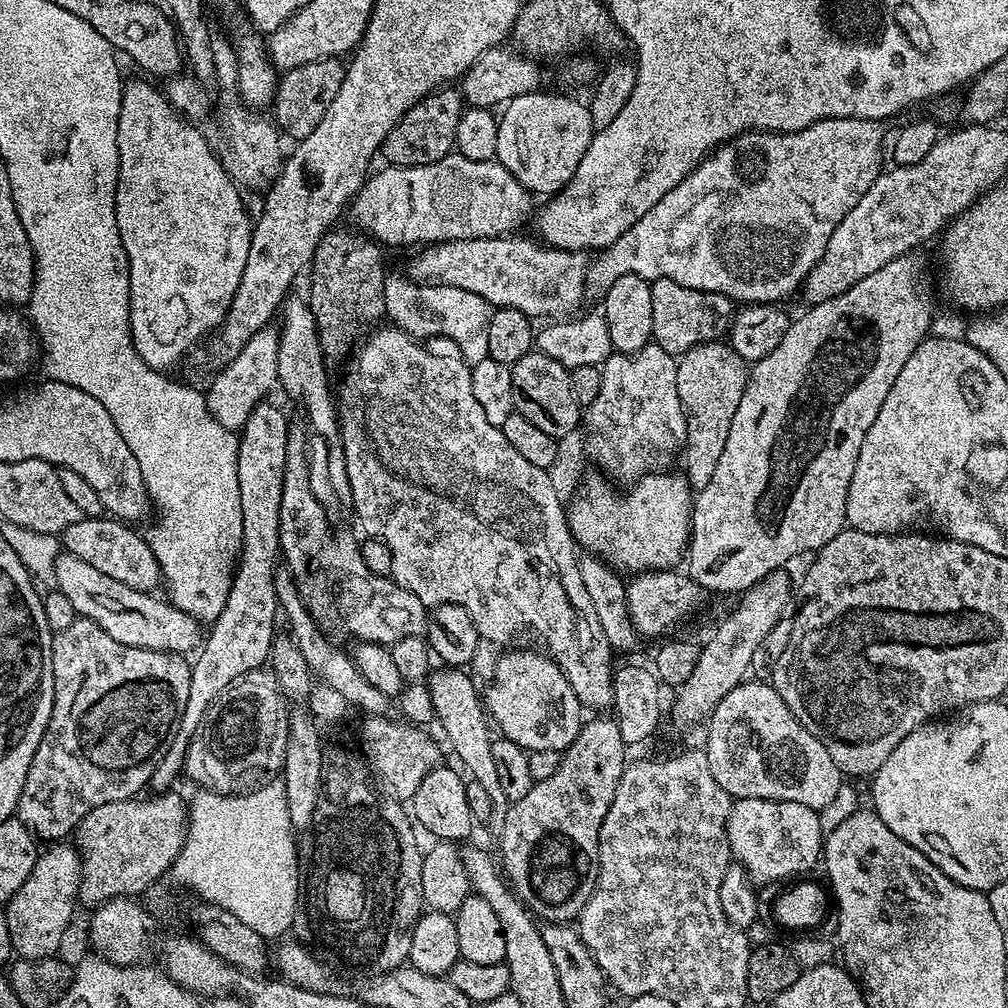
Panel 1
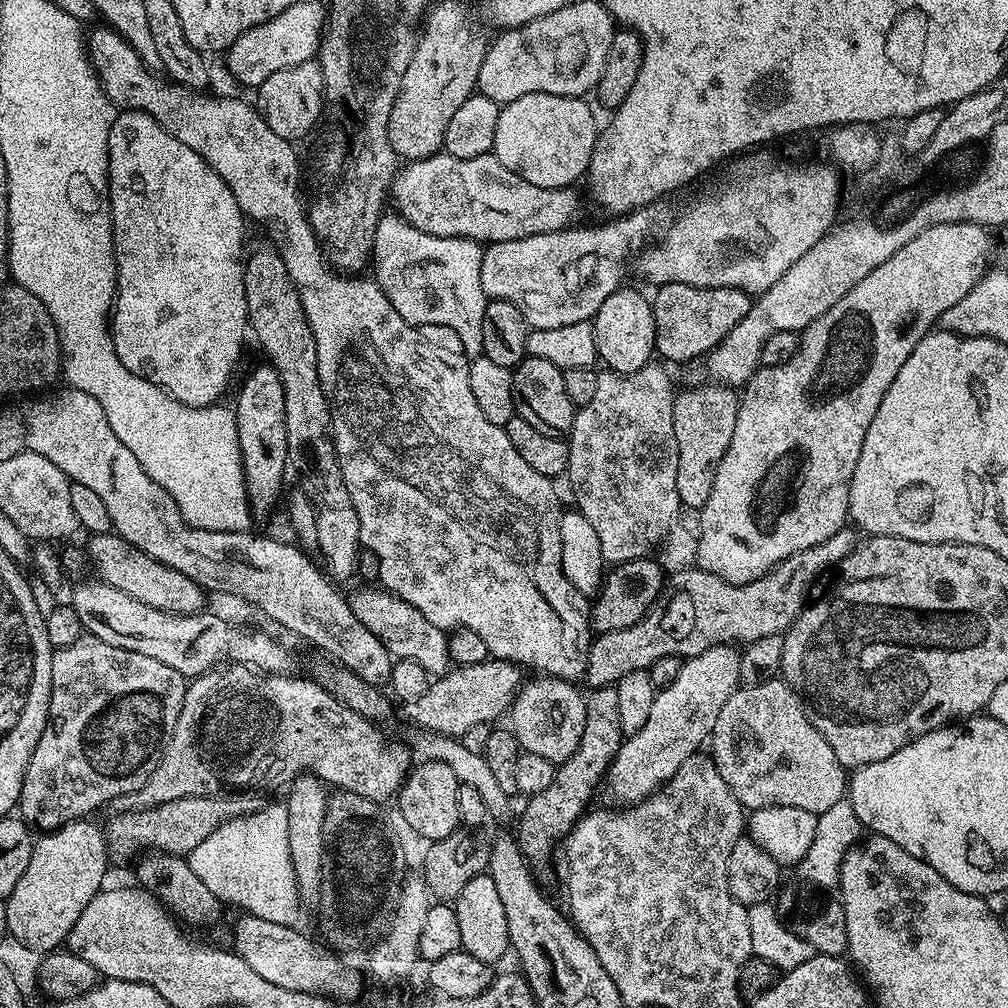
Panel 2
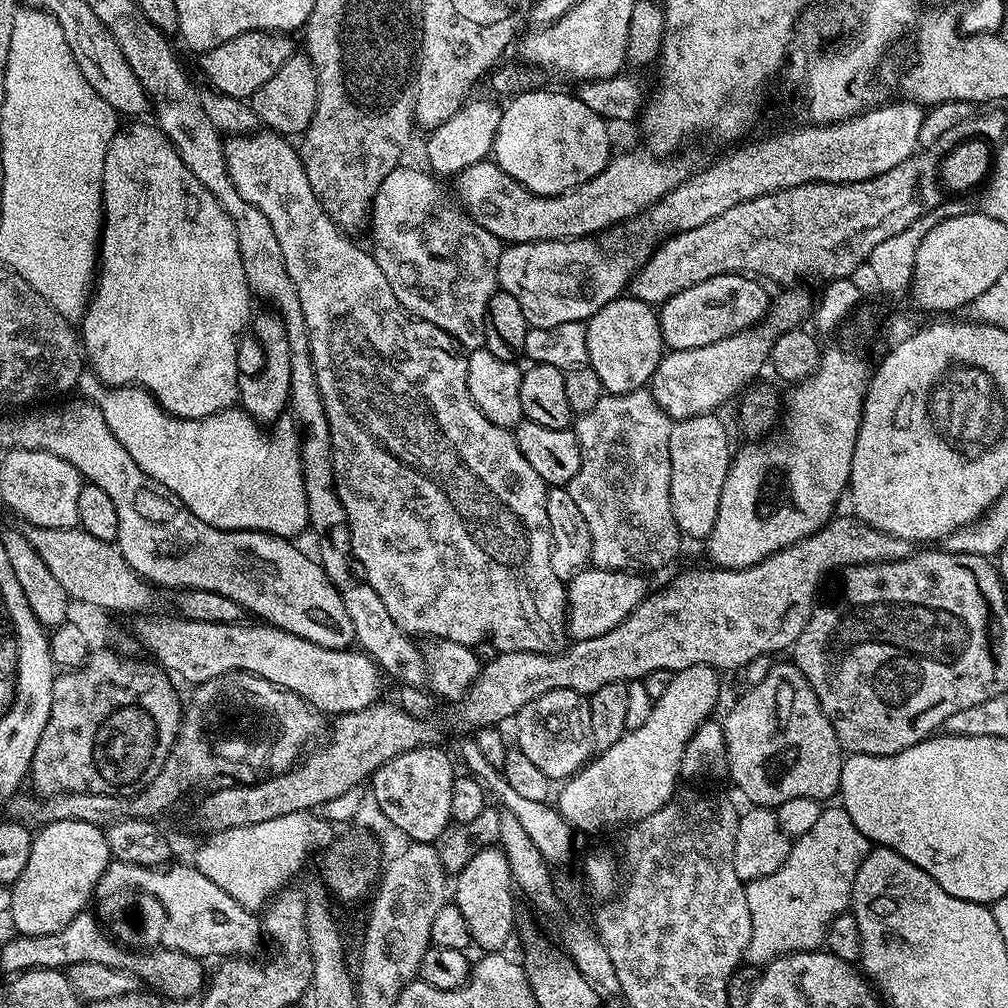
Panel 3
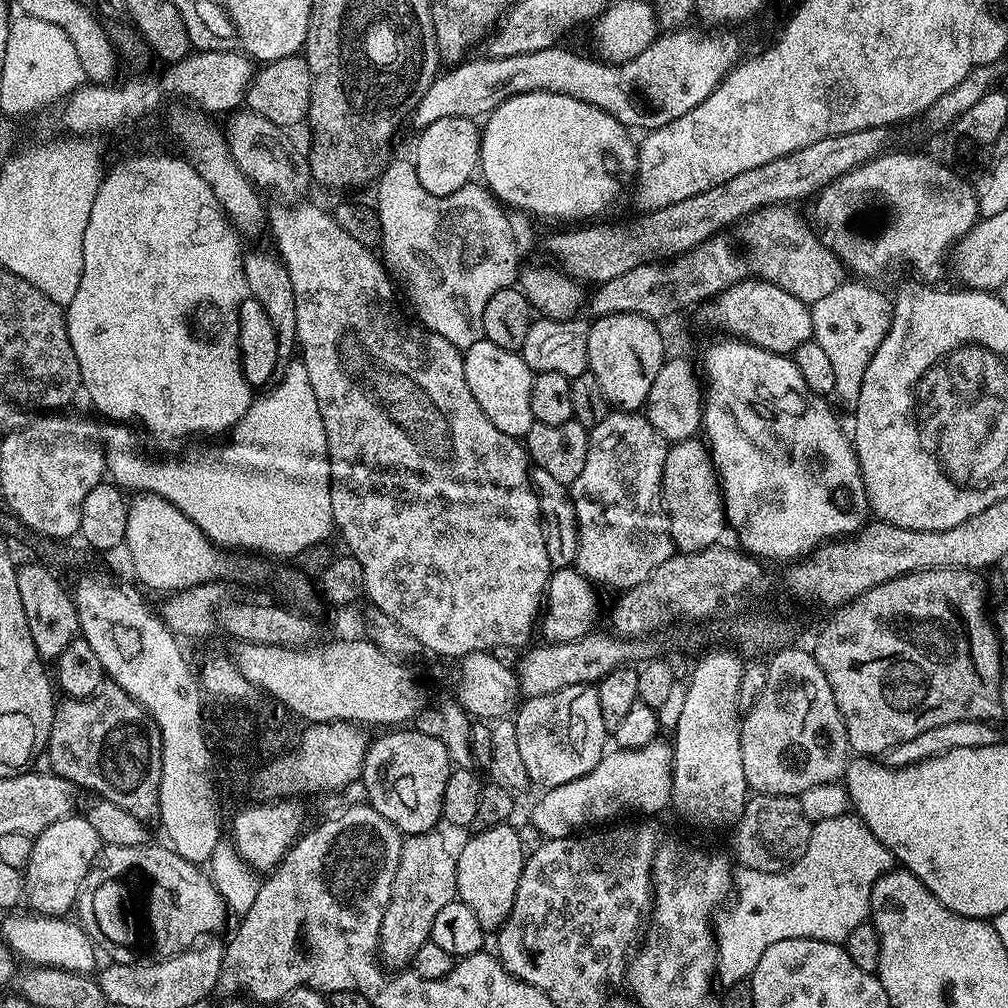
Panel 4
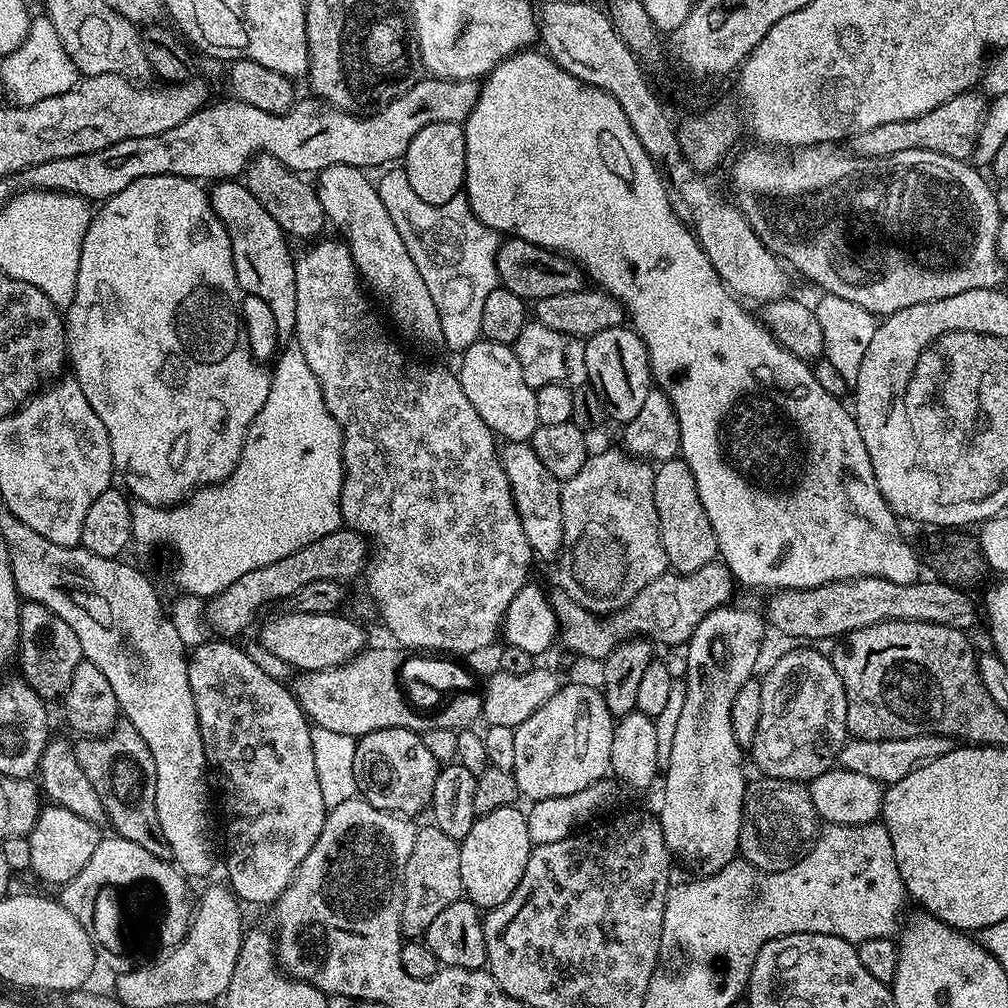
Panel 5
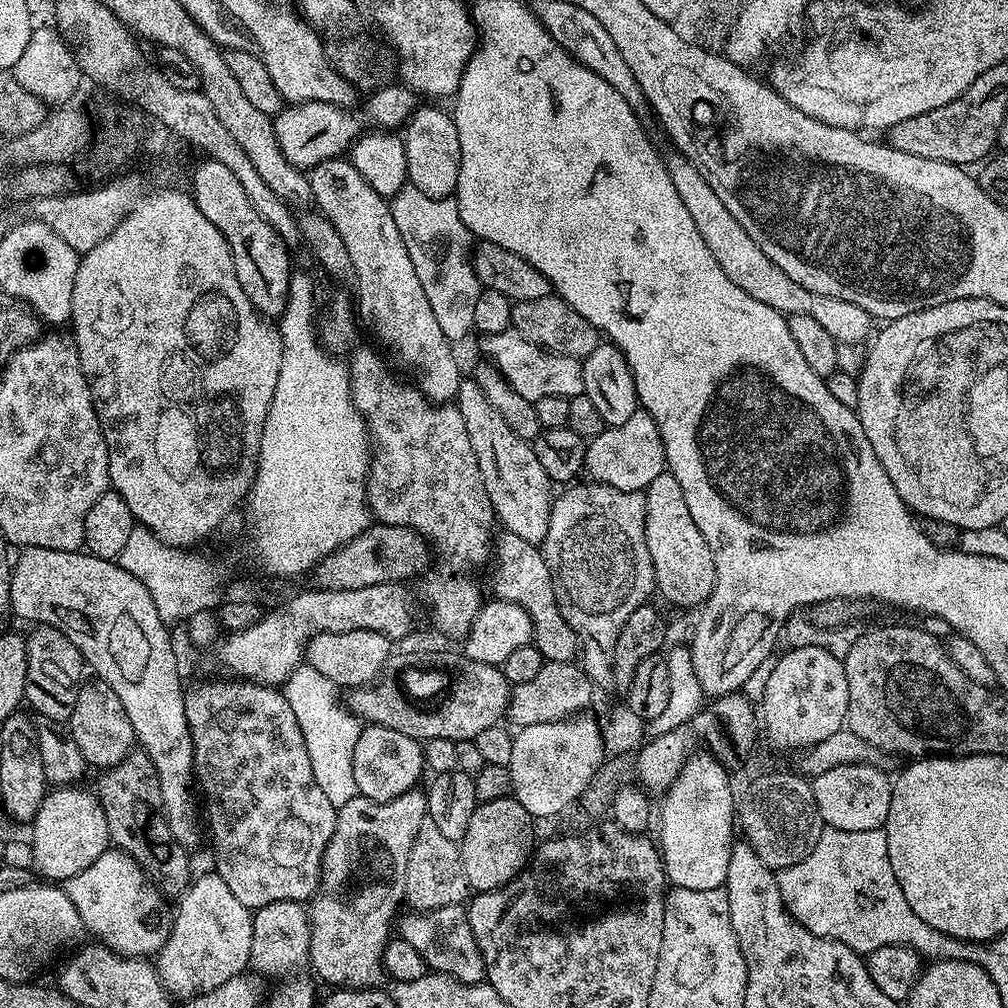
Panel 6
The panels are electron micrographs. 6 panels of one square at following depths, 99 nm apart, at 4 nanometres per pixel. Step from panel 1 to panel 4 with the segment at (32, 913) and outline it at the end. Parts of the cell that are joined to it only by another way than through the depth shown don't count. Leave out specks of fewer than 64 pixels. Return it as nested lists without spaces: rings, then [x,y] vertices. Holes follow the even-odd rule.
[[[73,814],[54,822],[54,826],[46,826],[46,830],[42,830],[39,836],[33,839],[30,862],[22,872],[26,904],[32,907],[29,909],[38,916],[67,917],[68,911],[71,913],[76,907],[76,897],[79,894],[80,887],[87,876],[87,872],[91,870],[101,847],[98,834],[94,834],[94,826],[90,826],[87,815]]]

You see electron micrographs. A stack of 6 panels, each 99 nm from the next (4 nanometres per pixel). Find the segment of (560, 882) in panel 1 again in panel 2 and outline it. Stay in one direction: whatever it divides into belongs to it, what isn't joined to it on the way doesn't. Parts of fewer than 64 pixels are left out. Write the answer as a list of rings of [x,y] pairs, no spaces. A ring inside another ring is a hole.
[[[614,686],[591,689],[584,705],[586,726],[582,730],[582,742],[578,742],[578,750],[574,750],[574,754],[570,754],[570,758],[566,758],[557,767],[554,782],[550,782],[546,790],[542,790],[537,796],[527,797],[526,800],[528,805],[520,820],[518,843],[533,865],[546,863],[552,856],[552,847],[555,844],[557,847],[561,837],[571,832],[577,820],[589,811],[588,803],[591,802],[596,787],[605,783],[608,767],[612,765],[612,760],[626,739],[618,722],[618,690]]]

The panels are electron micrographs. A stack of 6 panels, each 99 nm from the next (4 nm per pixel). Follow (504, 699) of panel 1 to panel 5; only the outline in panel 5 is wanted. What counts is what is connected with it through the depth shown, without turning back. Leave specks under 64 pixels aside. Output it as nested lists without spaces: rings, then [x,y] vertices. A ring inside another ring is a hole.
[[[565,683],[550,699],[526,722],[516,727],[514,734],[514,766],[512,773],[520,787],[521,797],[529,801],[562,798],[566,794],[578,794],[578,790],[586,790],[586,786],[597,784],[609,775],[610,746],[614,738],[614,717],[604,701],[603,691],[599,687],[591,688],[588,684]]]

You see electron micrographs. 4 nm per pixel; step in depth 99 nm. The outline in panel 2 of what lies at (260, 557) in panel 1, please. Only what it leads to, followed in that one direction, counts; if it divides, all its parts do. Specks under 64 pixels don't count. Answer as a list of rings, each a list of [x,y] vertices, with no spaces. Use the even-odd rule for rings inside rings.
[[[271,363],[256,367],[240,386],[233,405],[242,458],[244,485],[248,499],[255,506],[268,506],[278,496],[284,472],[288,470],[288,443],[285,426],[285,391],[278,372]]]

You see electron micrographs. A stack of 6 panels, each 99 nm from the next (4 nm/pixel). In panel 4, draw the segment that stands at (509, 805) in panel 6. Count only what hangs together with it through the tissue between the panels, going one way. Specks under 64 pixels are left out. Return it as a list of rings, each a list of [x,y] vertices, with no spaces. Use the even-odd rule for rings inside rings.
[[[511,823],[495,824],[473,831],[456,857],[456,895],[470,906],[471,913],[485,930],[498,930],[506,922],[518,894],[518,882],[526,859],[526,848]]]

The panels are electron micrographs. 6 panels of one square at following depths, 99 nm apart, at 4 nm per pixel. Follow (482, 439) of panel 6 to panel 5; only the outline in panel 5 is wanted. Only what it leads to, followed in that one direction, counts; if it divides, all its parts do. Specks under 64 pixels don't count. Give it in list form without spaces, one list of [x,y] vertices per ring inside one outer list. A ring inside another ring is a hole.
[[[528,442],[523,444],[505,443],[500,448],[500,461],[506,470],[510,490],[512,493],[518,494],[520,520],[524,523],[526,538],[530,542],[533,553],[539,559],[541,556],[542,559],[549,560],[549,562],[555,561],[560,555],[560,547],[564,544],[564,519],[562,518],[562,502],[560,501],[561,481],[556,480],[554,474],[550,474],[550,470],[546,470],[546,466],[542,466],[538,454],[534,454],[532,445]]]

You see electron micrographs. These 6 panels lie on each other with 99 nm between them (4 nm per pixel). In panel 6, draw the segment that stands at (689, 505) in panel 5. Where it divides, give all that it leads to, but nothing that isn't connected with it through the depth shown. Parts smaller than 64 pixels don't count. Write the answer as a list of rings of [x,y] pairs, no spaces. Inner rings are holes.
[[[666,470],[662,474],[658,474],[658,478],[654,478],[654,482],[650,482],[650,486],[644,492],[644,497],[646,498],[646,522],[644,523],[644,529],[646,530],[646,550],[650,550],[650,562],[654,562],[655,591],[657,593],[661,592],[676,608],[699,609],[707,601],[708,597],[712,595],[712,591],[716,585],[714,554],[710,554],[710,546],[706,546],[706,538],[702,538],[702,530],[698,530],[694,518],[690,518],[690,506],[686,506],[686,497],[682,494],[682,486],[678,486],[678,478],[674,478],[672,473]]]

